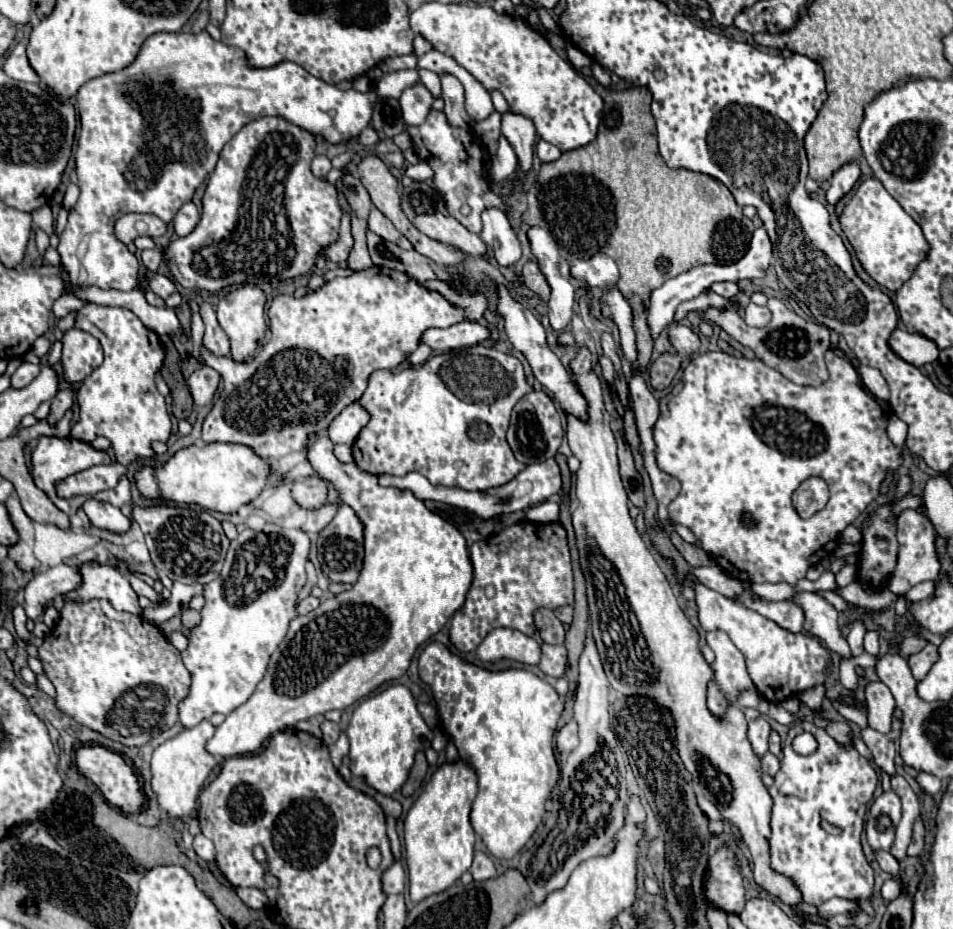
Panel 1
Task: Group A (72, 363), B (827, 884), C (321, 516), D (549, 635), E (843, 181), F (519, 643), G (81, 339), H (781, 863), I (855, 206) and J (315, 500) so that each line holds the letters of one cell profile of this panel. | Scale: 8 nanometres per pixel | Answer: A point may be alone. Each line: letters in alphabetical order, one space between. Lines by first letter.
A G
B H
C
D
E
F
I
J

